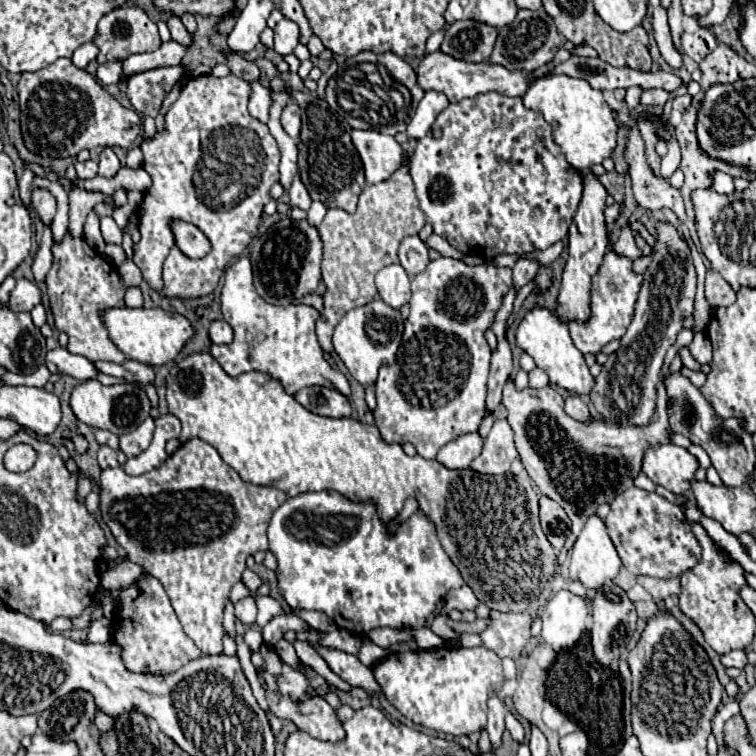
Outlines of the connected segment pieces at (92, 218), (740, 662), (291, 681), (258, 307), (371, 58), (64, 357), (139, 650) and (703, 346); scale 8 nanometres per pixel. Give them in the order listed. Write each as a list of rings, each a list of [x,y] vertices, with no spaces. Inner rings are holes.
[[[90,212],[88,218],[86,218],[86,224],[84,224],[84,238],[86,238],[86,242],[88,242],[96,252],[102,252],[104,246],[106,246],[104,238],[102,238],[102,234],[100,234],[98,216],[96,216],[94,212]]]
[[[730,650],[728,654],[724,654],[724,656],[720,658],[720,662],[722,662],[724,666],[734,666],[734,668],[740,668],[740,670],[748,664],[744,650]]]
[[[284,664],[284,672],[278,678],[278,682],[280,682],[280,690],[284,694],[290,694],[292,700],[296,700],[296,702],[300,702],[306,692],[312,692],[304,672],[302,670],[294,670],[294,668],[286,666],[286,664]]]
[[[246,256],[238,258],[226,270],[220,304],[224,320],[234,330],[234,340],[222,346],[214,344],[210,348],[210,354],[230,376],[260,370],[270,374],[272,378],[278,378],[288,394],[296,394],[306,386],[324,386],[334,388],[350,398],[350,386],[346,376],[326,362],[324,350],[316,338],[314,324],[320,318],[320,312],[306,304],[274,306],[262,300],[254,288],[252,268]]]
[[[392,50],[388,52],[382,52],[382,54],[374,54],[374,52],[360,52],[360,60],[362,62],[374,62],[374,64],[384,64],[388,68],[388,72],[398,80],[402,82],[410,94],[412,94],[411,104],[408,114],[412,116],[417,108],[422,96],[424,96],[424,90],[418,86],[416,82],[416,72],[412,70],[412,66],[400,58],[398,54],[394,54]]]
[[[54,348],[46,354],[46,366],[52,374],[68,374],[78,380],[90,380],[98,376],[96,366],[80,354],[72,354],[66,348]]]
[[[142,574],[132,586],[122,590],[120,608],[112,618],[112,628],[114,628],[114,642],[122,646],[124,664],[132,672],[148,670],[170,674],[202,654],[194,646],[194,642],[184,634],[164,586],[150,574]]]
[[[698,332],[694,335],[690,346],[688,346],[688,350],[690,350],[692,358],[698,360],[698,362],[702,362],[702,364],[706,364],[706,362],[712,360],[712,344],[710,344],[710,340],[705,332]]]

